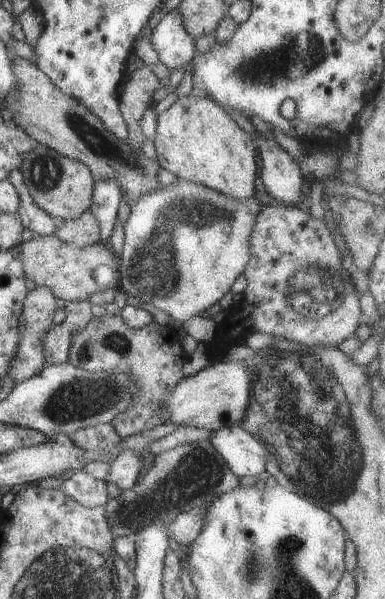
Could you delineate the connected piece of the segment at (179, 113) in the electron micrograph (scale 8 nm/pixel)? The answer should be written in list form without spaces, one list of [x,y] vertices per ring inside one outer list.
[[[192,93],[178,97],[158,114],[153,145],[156,162],[177,178],[206,185],[235,199],[254,197],[257,146],[208,96]]]

